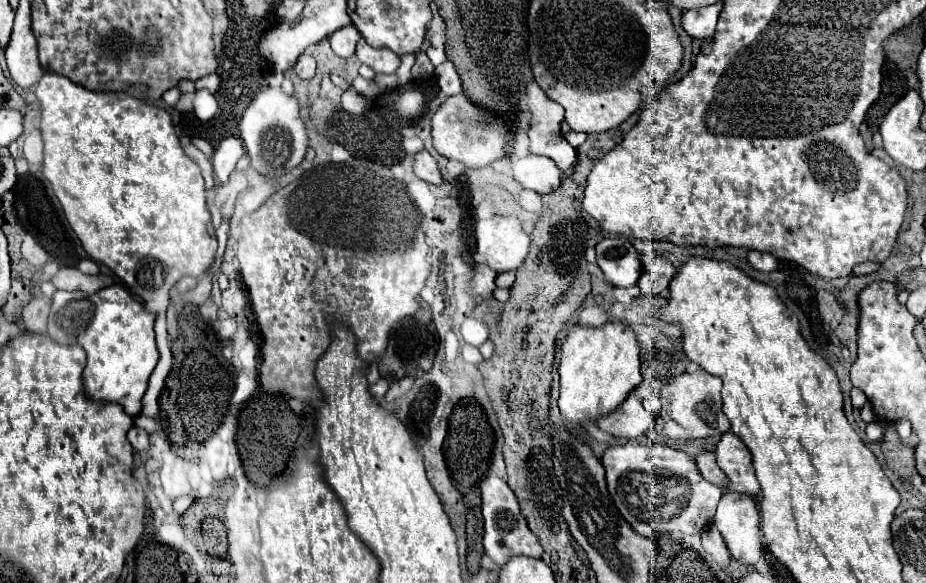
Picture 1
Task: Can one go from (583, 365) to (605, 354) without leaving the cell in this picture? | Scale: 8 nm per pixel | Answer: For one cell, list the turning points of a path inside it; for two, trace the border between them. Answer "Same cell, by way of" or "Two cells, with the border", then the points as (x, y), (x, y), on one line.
Same cell, by way of (599, 367)

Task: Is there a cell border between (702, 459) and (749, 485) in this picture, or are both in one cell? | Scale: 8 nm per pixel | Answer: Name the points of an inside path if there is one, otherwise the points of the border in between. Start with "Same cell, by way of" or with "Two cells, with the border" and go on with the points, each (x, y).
Two cells, with the border (715, 452), (720, 469), (724, 471), (724, 473), (728, 476), (729, 492)

